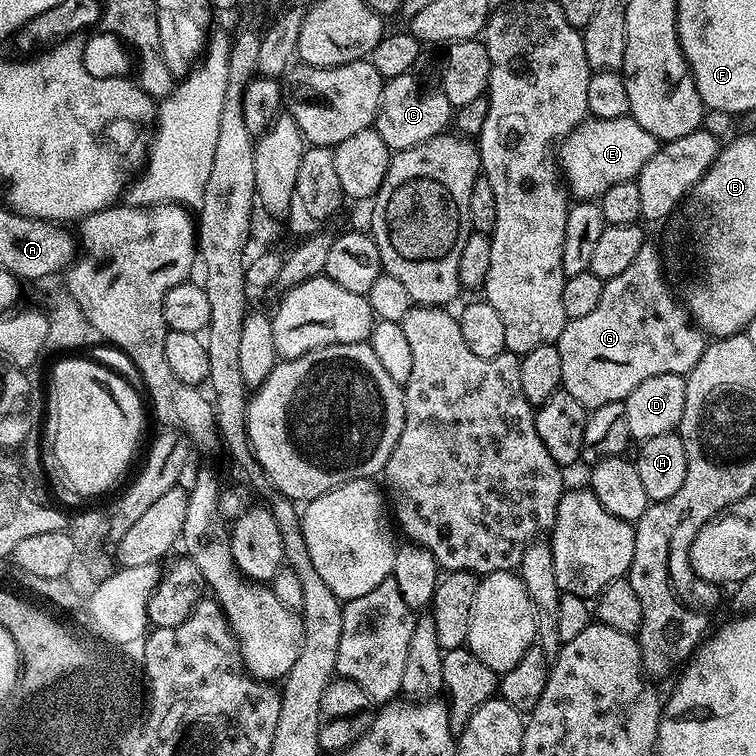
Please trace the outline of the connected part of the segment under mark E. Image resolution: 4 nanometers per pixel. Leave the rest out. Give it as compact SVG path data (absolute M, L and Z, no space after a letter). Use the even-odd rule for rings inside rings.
M626 115L620 118L585 118L559 141L558 147L560 147L560 164L564 167L562 176L566 181L567 191L573 197L576 195L577 201L595 201L603 196L606 190L610 190L610 186L614 186L618 182L635 180L636 175L642 170L642 166L646 166L646 162L650 162L650 158L656 153L658 141L646 130L642 130L642 126L638 126L636 120Z

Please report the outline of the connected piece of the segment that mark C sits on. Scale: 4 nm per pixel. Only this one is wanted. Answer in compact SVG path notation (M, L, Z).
M407 72L395 76L384 85L384 93L380 99L380 115L376 117L374 127L392 150L413 148L432 140L445 131L444 126L451 120L454 112L454 105L444 91L427 92L414 77L412 72Z

